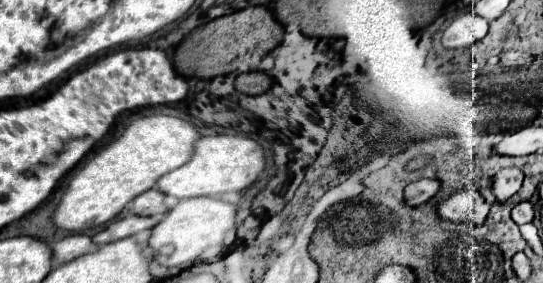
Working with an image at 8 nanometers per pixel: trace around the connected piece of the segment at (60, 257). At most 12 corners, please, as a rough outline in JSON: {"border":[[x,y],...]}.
{"border":[[82,234],[54,244],[54,266],[66,264],[90,248]]}

